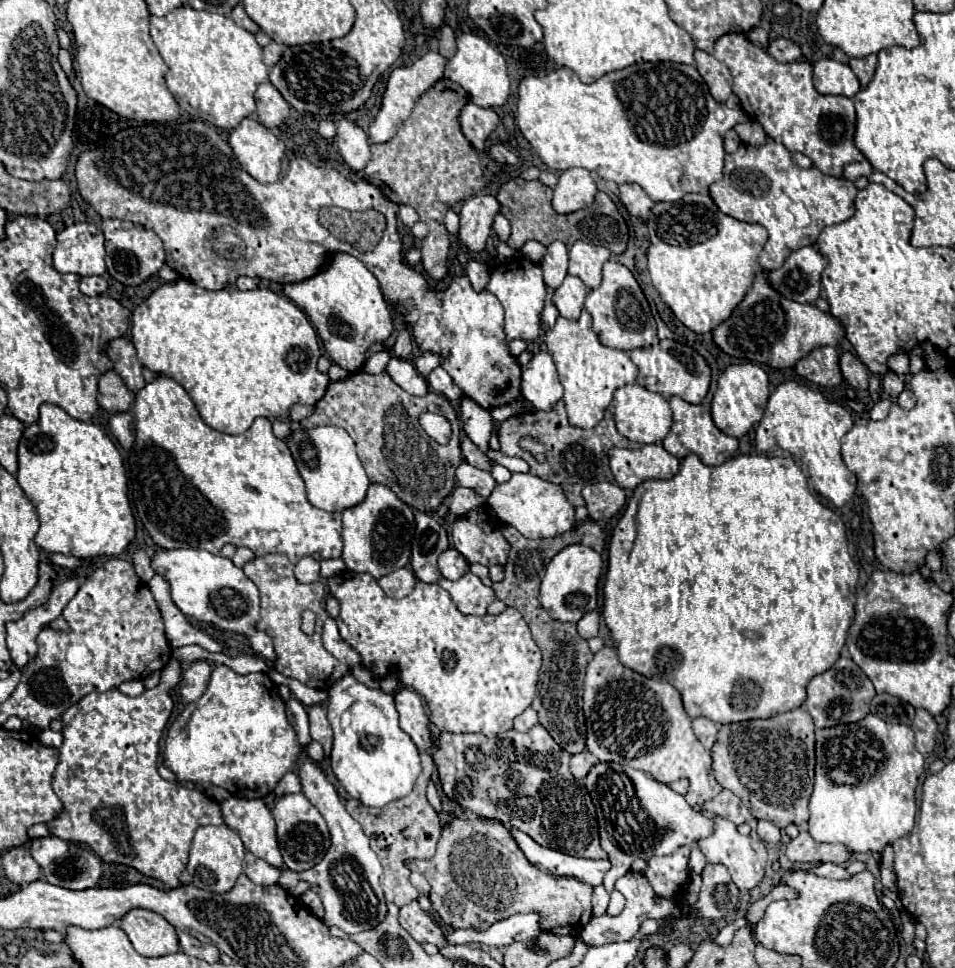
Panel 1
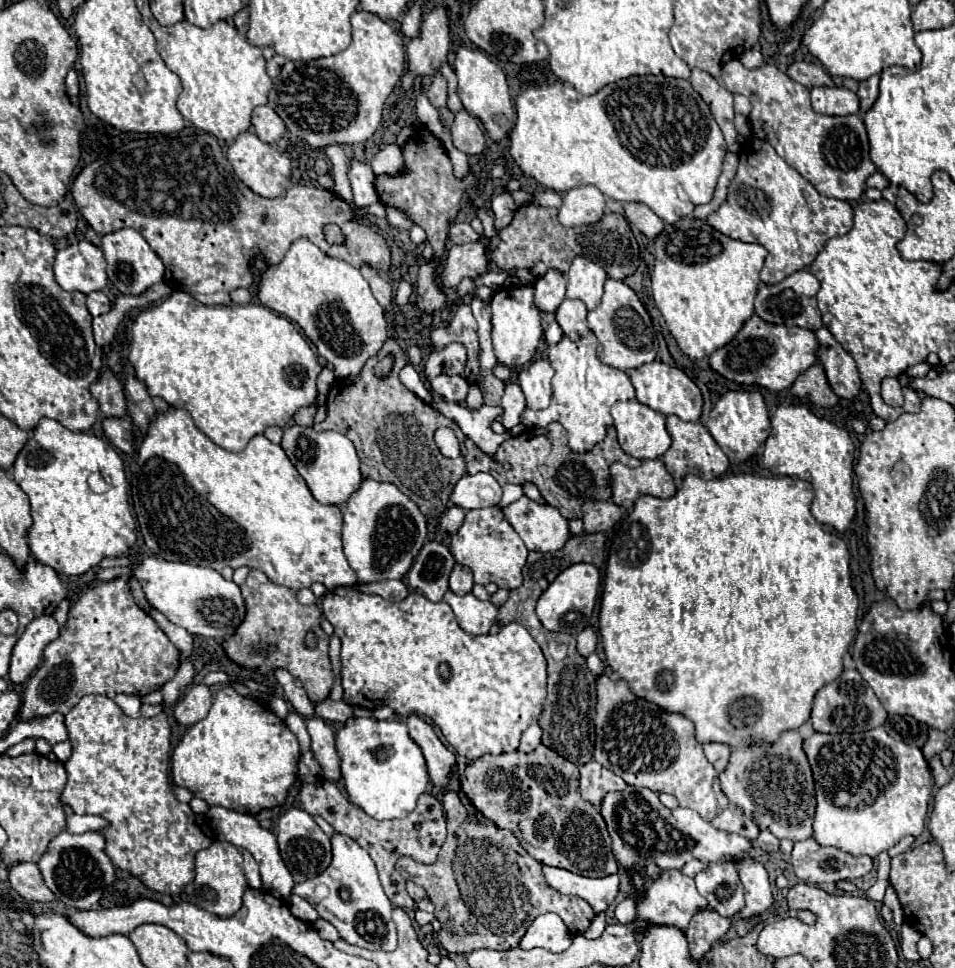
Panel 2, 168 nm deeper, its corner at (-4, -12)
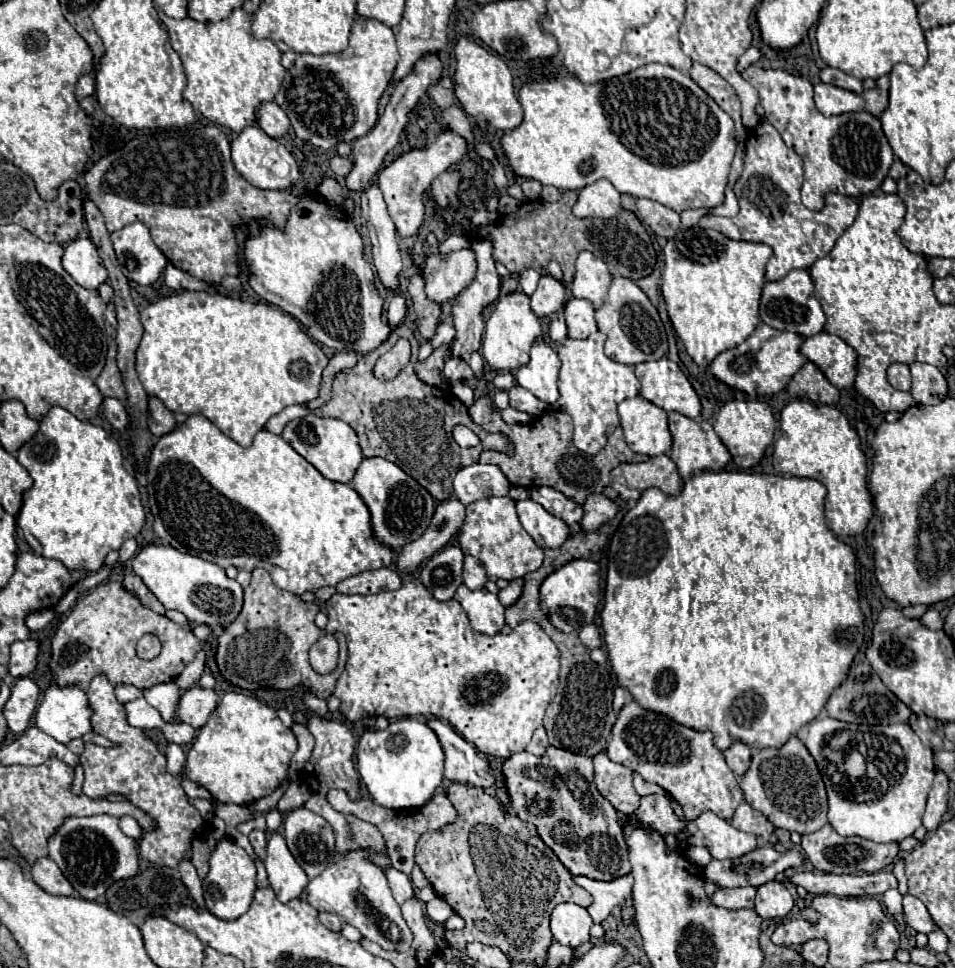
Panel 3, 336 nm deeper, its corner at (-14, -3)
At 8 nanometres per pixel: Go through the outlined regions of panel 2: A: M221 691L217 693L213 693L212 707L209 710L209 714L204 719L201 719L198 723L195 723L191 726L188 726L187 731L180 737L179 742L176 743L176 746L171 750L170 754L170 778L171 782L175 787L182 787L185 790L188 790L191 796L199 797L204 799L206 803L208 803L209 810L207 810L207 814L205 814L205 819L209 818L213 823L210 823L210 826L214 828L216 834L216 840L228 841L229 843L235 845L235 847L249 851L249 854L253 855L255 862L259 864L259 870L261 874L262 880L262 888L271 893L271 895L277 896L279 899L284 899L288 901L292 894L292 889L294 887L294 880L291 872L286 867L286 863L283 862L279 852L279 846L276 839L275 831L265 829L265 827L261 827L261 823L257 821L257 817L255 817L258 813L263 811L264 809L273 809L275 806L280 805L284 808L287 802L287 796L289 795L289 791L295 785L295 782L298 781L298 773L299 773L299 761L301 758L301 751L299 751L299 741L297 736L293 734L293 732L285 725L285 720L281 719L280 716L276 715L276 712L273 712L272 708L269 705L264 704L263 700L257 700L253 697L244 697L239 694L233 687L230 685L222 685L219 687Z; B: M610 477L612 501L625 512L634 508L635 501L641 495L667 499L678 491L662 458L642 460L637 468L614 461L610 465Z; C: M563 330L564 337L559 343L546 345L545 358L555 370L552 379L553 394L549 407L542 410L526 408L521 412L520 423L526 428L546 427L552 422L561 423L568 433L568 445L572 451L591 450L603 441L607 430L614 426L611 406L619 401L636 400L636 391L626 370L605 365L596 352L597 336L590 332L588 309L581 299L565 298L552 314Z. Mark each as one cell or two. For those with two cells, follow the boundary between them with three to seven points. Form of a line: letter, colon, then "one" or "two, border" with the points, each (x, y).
A: two, border (210, 806), (220, 805), (232, 810), (255, 815)
B: one
C: two, border (590, 332), (577, 339), (564, 336)

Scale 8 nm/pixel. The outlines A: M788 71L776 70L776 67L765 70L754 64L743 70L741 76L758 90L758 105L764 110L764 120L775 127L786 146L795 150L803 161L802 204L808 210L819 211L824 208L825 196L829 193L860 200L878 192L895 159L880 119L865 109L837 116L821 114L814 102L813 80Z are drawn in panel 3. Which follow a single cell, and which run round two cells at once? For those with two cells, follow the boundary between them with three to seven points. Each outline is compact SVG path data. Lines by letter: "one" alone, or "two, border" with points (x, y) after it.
A: one

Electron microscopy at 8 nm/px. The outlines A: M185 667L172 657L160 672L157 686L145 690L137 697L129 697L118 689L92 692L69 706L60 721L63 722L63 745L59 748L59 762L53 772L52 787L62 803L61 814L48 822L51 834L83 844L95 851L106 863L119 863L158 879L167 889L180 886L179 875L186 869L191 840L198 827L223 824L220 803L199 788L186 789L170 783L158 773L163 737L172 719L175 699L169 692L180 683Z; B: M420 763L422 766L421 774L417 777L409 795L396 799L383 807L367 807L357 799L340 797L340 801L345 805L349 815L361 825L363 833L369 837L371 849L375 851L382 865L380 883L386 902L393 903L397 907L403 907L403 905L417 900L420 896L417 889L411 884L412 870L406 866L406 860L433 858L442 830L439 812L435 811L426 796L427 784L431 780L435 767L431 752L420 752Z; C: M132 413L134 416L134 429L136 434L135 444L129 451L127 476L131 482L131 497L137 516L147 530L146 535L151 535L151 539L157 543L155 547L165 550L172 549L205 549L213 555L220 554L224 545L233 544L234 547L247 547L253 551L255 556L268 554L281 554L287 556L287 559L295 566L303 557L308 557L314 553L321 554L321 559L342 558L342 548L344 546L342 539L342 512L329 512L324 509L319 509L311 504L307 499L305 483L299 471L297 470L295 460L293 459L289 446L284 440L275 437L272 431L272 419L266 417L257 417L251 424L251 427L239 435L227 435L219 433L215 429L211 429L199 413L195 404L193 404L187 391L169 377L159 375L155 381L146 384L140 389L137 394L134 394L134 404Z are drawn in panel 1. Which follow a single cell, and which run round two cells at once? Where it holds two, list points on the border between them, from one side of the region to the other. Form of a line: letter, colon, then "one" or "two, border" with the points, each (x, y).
A: one
B: one
C: one

